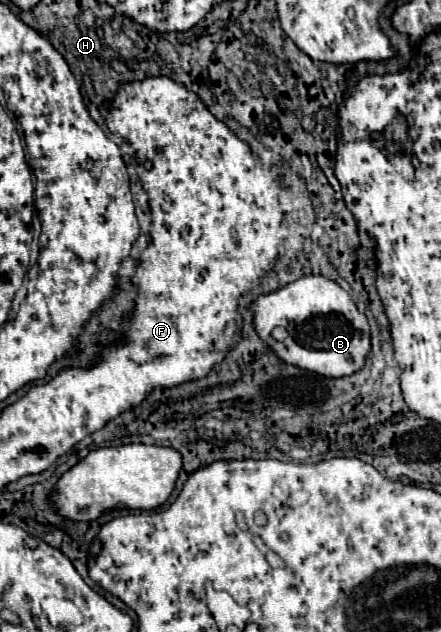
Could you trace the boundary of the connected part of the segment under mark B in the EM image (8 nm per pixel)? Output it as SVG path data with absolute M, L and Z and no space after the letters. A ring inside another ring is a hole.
M322 275L300 277L282 289L260 295L252 301L250 311L258 337L278 359L322 377L346 377L356 373L370 351L370 327L366 317L356 309L342 287ZM274 327L288 329L288 347L286 341L274 341L270 337Z

